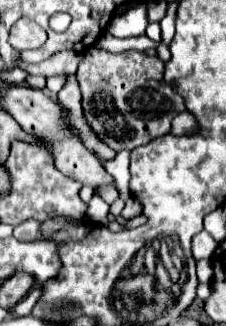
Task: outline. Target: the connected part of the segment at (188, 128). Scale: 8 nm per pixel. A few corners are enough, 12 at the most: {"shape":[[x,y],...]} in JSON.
{"shape":[[181,111],[173,123],[173,135],[189,135],[197,129],[195,117]]}

